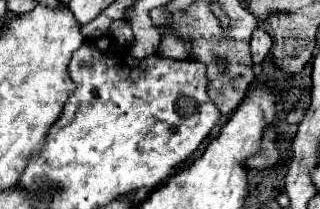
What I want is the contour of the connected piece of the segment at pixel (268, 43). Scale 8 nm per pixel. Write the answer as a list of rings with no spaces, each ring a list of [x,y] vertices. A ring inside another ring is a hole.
[[[256,29],[252,33],[252,39],[250,39],[250,51],[252,51],[252,61],[254,63],[260,63],[268,53],[270,53],[270,47],[272,47],[272,37],[262,31],[262,29]]]

